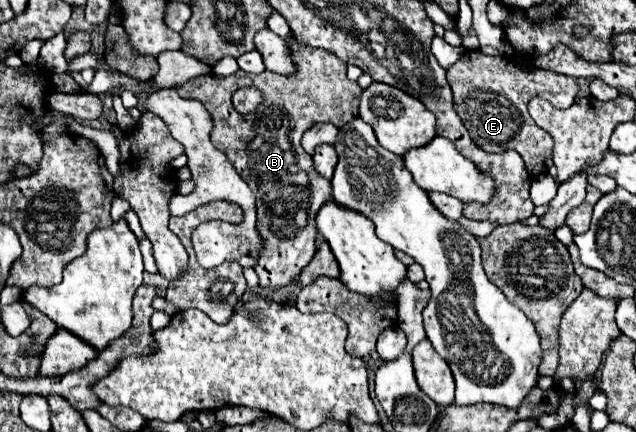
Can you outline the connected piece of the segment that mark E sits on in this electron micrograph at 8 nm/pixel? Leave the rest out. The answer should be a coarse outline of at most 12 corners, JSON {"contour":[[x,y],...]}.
{"contour":[[464,51],[448,69],[480,149],[548,171],[554,141],[526,105],[570,107],[574,77]]}

